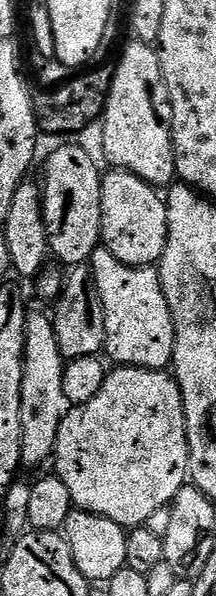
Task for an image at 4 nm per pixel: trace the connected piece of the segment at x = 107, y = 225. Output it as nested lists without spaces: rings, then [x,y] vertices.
[[[112,168],[102,174],[102,244],[126,265],[155,265],[167,242],[167,203],[160,190],[124,169]]]

